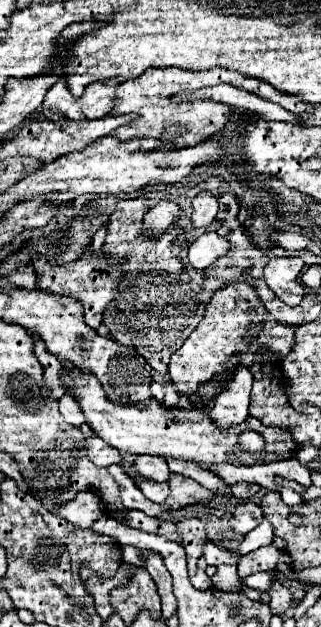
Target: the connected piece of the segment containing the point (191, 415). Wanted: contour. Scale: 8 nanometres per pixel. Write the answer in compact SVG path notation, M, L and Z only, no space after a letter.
M63 363L61 383L65 391L79 403L87 425L93 427L93 433L99 435L105 443L119 449L121 453L147 453L163 459L181 459L191 461L201 469L209 469L211 465L227 463L229 455L237 453L237 435L245 429L255 429L265 437L263 451L269 455L283 455L285 459L291 459L293 453L299 449L299 443L287 429L261 425L261 421L251 415L243 423L221 431L209 417L209 407L191 407L191 409L165 407L155 397L149 397L139 405L115 403L107 399L101 383L97 381L97 377L93 377L93 373L87 373L85 369L79 367L71 367L67 363Z

